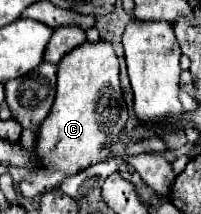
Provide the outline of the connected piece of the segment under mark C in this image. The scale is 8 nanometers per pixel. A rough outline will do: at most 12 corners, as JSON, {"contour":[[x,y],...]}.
{"contour":[[108,42],[82,44],[58,64],[50,114],[22,198],[110,158],[156,194],[174,172],[128,154],[118,58]]}

